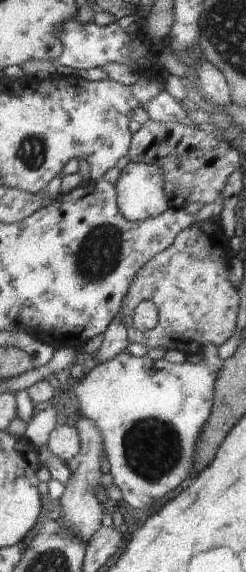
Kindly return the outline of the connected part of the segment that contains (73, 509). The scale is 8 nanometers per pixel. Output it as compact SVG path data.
M79 414L79 416L80 419L78 423L75 423L75 426L78 428L82 442L81 452L75 458L66 462L71 476L59 500L64 510L64 519L68 524L68 529L87 543L91 540L91 536L97 534L97 531L101 528L101 520L103 520L103 514L105 514L106 506L100 501L96 490L100 485L101 460L103 460L106 448L97 423L83 414Z

